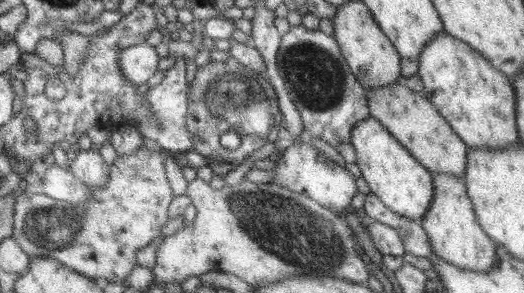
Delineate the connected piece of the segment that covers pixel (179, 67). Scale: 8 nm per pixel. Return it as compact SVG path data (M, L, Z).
M177 57L176 62L166 70L165 77L159 85L155 85L147 92L147 99L153 109L154 119L144 119L138 123L142 134L155 141L162 150L178 152L180 155L196 149L192 130L189 129L189 103L191 85L186 80L186 57Z

